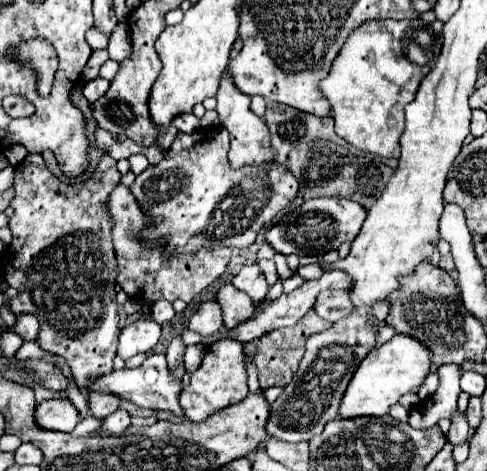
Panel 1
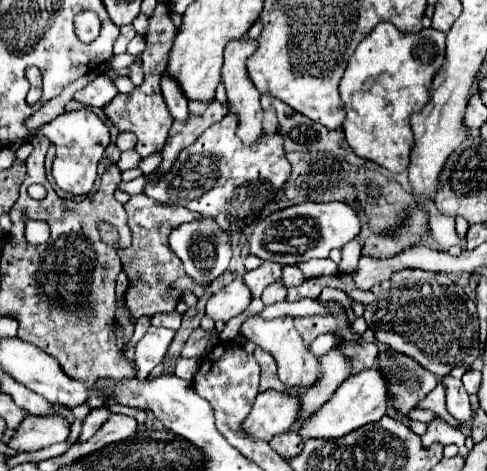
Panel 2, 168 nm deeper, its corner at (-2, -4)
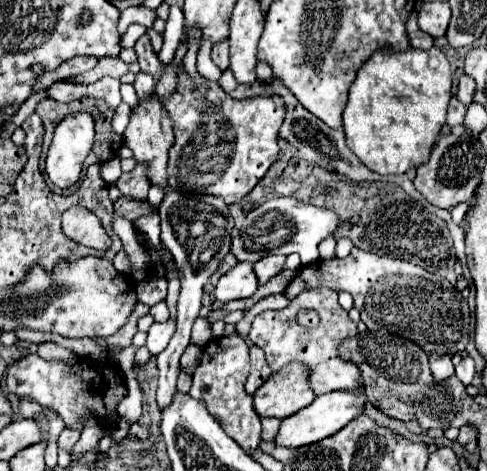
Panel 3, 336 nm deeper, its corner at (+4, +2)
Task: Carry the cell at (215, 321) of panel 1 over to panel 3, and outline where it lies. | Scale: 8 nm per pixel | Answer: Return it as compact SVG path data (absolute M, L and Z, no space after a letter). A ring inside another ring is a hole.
M238 263L234 269L230 269L226 275L220 277L214 297L222 303L228 303L232 299L244 299L252 297L258 289L258 279L254 273L252 263Z

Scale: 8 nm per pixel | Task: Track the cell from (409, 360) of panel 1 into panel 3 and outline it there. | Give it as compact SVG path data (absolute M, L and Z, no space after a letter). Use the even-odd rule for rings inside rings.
M358 389L356 393L332 391L332 393L326 393L326 395L318 395L312 405L308 405L308 407L296 411L294 415L282 419L274 443L288 447L288 449L298 449L298 447L304 447L304 445L318 443L318 441L338 433L348 421L356 419L362 411L364 411L364 389Z

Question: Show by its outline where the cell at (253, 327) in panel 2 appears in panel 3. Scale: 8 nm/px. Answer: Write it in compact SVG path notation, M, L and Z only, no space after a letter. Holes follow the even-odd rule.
M306 289L298 297L292 299L292 303L286 309L280 311L266 311L260 313L250 329L250 341L264 349L266 361L272 367L272 371L284 367L290 361L302 361L312 369L310 385L316 395L324 395L328 391L356 391L360 389L360 369L352 363L338 361L336 349L344 337L356 335L356 323L348 317L348 311L344 311L338 303L338 293L332 289ZM302 309L312 309L320 317L320 325L316 329L302 327L296 317Z

